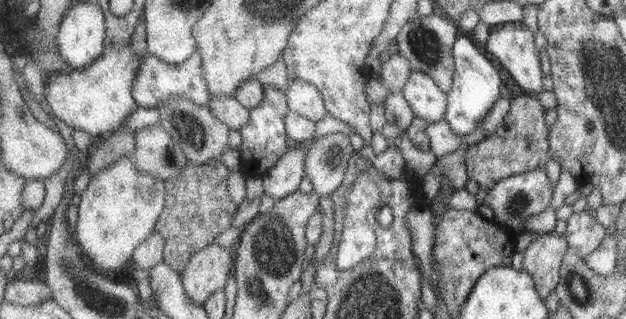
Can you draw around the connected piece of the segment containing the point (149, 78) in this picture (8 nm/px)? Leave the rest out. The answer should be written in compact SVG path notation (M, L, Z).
M195 52L191 58L181 65L169 64L155 55L147 55L143 65L137 71L137 79L133 85L133 98L137 105L144 108L160 109L171 96L185 96L199 105L208 105L212 100L209 84L205 80L203 70L203 54Z

